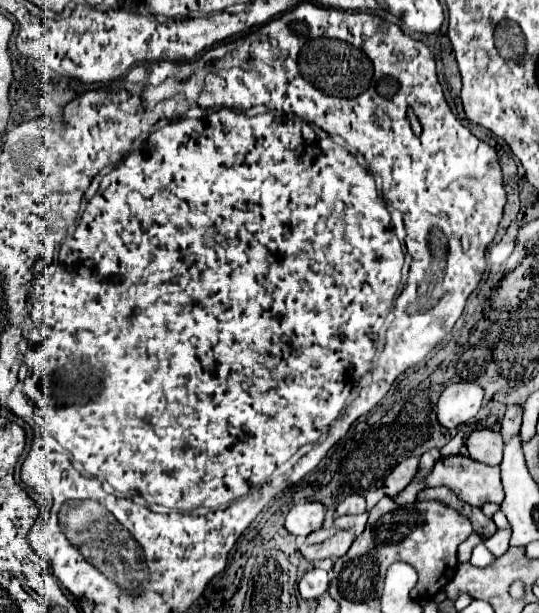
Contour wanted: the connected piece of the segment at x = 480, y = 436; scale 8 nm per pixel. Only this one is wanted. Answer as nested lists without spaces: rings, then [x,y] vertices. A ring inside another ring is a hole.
[[[475,430],[467,438],[467,448],[469,456],[477,462],[489,464],[489,466],[499,466],[501,456],[503,456],[503,442],[501,442],[501,432],[497,430]]]

